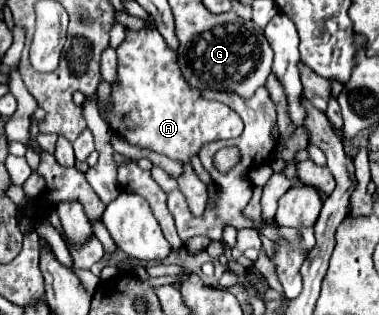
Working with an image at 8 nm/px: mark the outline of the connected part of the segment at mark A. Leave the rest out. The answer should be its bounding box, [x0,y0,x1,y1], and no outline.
[100,19,242,163]

